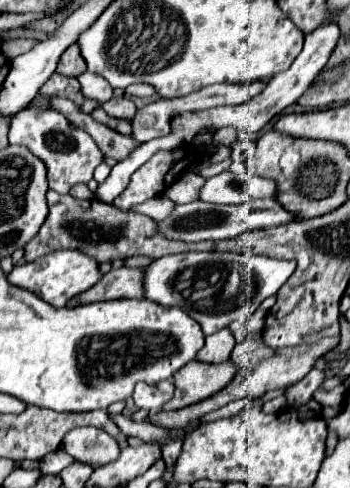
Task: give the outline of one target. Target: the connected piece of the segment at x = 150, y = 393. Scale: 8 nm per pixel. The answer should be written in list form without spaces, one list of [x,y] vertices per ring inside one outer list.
[[[162,381],[156,385],[146,385],[146,383],[138,383],[134,387],[134,405],[138,409],[146,409],[146,411],[158,411],[166,401],[170,401],[174,395],[174,383],[172,381]]]

